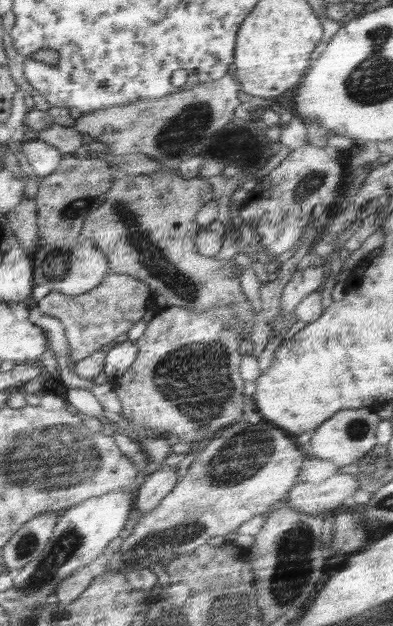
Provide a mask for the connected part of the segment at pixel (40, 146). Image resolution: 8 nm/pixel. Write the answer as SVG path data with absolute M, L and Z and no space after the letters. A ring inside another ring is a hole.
M39 139L22 144L21 151L27 157L34 174L40 178L51 174L59 166L63 155L55 146Z

